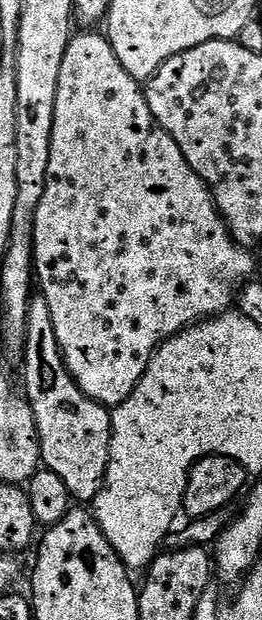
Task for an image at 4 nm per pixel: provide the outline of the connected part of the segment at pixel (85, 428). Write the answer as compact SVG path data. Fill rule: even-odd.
M44 297L33 298L29 306L29 312L27 313L27 341L25 342L25 353L23 356L23 364L24 363L25 387L23 383L23 394L25 398L29 400L29 404L33 410L33 416L37 422L37 440L41 442L41 462L48 470L59 473L59 478L62 479L63 485L67 485L67 489L74 500L81 501L81 499L85 499L85 501L91 501L99 493L99 489L105 487L105 474L107 473L107 461L109 460L109 446L111 445L111 433L113 432L113 416L110 408L104 407L101 403L96 403L91 397L87 397L87 393L83 393L83 389L79 389L79 385L71 377L71 373L65 364L65 358L61 356L59 341L55 337L55 325L51 321L51 309L47 305L47 301Z

